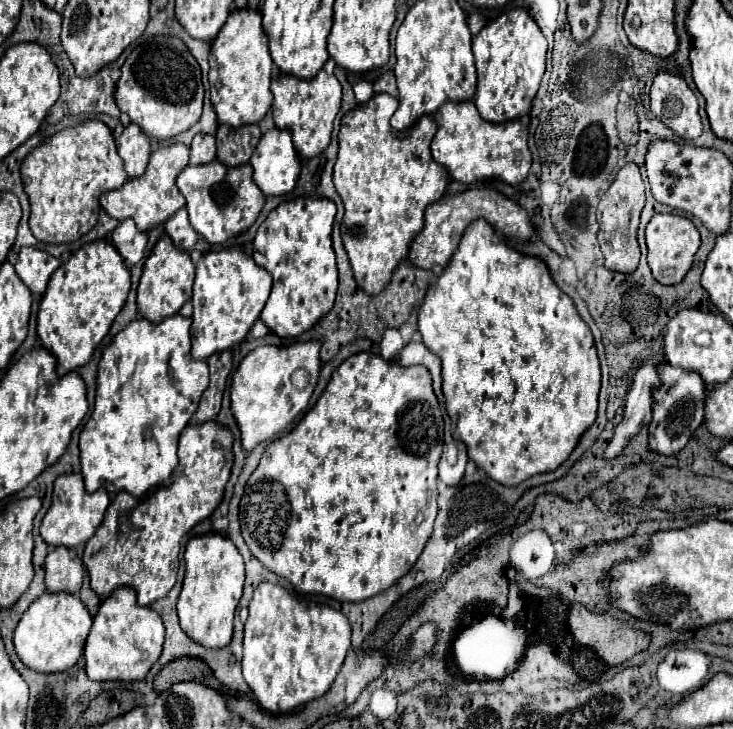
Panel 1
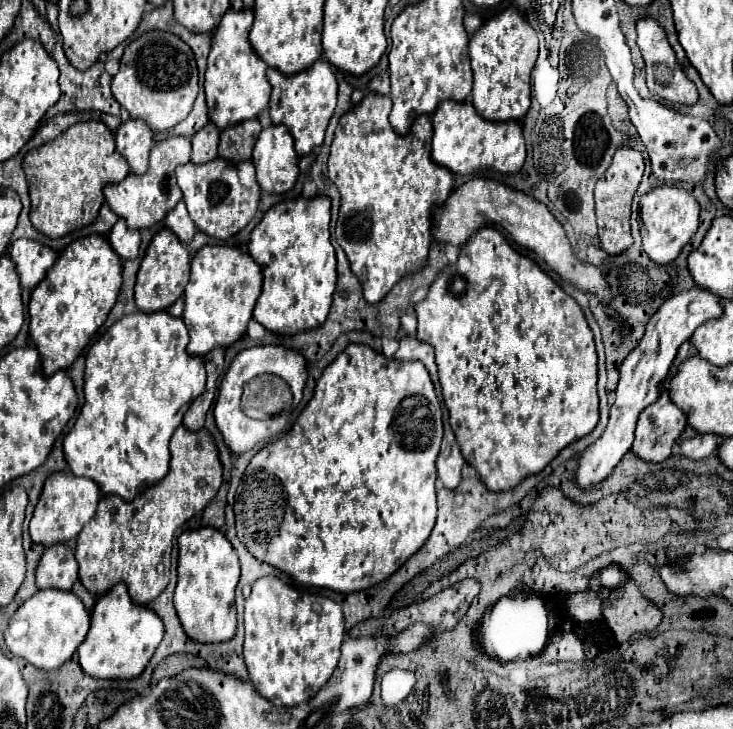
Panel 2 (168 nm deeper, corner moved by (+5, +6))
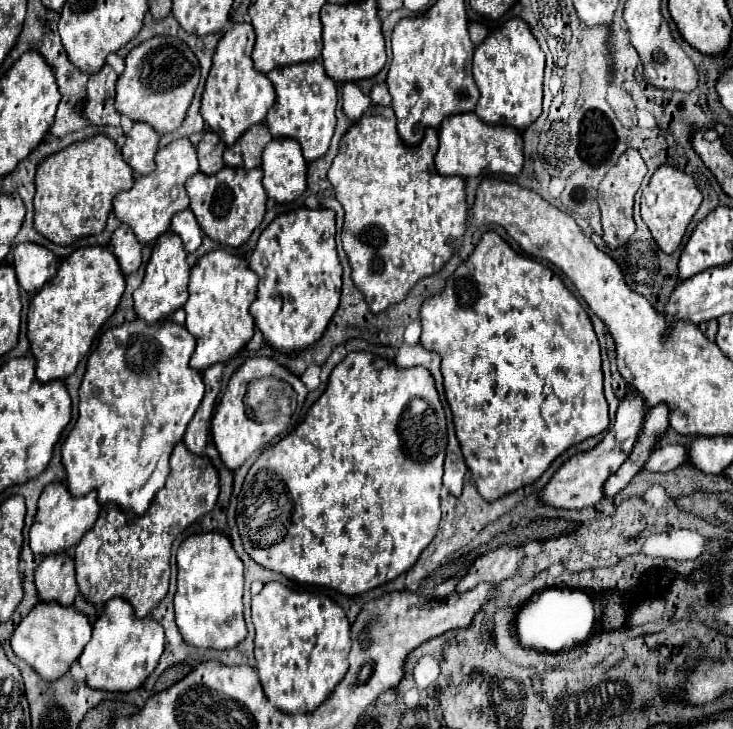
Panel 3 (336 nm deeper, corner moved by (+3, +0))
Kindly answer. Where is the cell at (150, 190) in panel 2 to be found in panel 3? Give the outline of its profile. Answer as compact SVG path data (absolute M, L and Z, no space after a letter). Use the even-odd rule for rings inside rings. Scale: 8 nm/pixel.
M177 138L169 146L161 148L155 156L157 168L147 174L135 178L135 184L131 190L117 194L113 200L113 212L123 222L129 224L141 244L153 244L163 232L169 230L171 218L189 208L189 196L185 192L185 180L199 172L197 152L195 146L189 142L189 138Z

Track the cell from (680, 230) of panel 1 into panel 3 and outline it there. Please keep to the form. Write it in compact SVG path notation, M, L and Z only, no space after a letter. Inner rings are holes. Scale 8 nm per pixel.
M673 164L659 166L657 172L651 176L651 182L643 190L643 196L641 196L641 216L643 216L643 222L649 226L655 242L661 246L663 252L671 254L673 250L677 250L677 246L681 244L681 240L685 236L685 230L687 230L691 218L699 210L701 198L703 196L699 192L695 180L685 170L679 170Z

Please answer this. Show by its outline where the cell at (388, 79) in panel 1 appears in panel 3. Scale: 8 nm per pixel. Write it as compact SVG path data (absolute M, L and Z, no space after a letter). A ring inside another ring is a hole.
M377 84L371 92L371 104L373 106L389 106L391 104L391 96L387 90L387 84Z

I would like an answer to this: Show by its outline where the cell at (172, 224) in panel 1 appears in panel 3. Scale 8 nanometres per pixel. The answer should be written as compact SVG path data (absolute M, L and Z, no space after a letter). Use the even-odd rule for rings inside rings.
M183 210L183 212L175 214L173 222L171 222L171 230L183 240L183 248L187 252L195 252L201 246L203 234L201 234L201 228L191 210Z

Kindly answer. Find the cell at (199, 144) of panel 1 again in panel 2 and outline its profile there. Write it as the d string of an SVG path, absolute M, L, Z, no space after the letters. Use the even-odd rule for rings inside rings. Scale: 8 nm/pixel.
M209 122L203 130L199 130L191 138L193 150L191 150L191 162L193 164L205 164L217 158L217 144L219 144L219 128Z

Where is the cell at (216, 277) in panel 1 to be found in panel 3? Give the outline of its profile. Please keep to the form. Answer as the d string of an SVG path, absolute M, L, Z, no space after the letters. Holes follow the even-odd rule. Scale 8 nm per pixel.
M213 250L197 260L189 280L189 300L185 302L185 328L195 336L197 348L191 356L191 368L205 370L211 364L227 362L253 338L255 322L249 314L251 302L257 298L259 276L249 264L225 250Z

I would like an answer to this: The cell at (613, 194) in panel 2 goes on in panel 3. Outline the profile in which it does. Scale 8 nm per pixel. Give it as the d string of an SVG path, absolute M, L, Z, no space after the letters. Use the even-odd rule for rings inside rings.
M633 148L625 150L619 158L619 162L605 174L605 178L599 184L599 206L601 206L601 222L603 222L603 240L609 248L619 248L627 244L627 240L635 232L635 222L633 222L633 198L635 192L639 190L643 178L647 174L647 166L641 158L641 154Z

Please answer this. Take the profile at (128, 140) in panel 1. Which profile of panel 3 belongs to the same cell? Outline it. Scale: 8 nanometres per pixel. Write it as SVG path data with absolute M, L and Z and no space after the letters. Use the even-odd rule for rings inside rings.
M133 122L133 128L127 132L127 142L121 148L121 152L123 152L123 160L133 168L133 172L137 176L143 176L143 174L149 174L155 170L157 150L159 150L159 134L145 122Z

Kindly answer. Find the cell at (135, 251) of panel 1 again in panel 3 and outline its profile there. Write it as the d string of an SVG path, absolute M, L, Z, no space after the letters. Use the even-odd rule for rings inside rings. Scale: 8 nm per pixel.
M121 224L113 234L111 234L111 242L109 242L111 252L117 256L121 270L125 274L135 272L141 266L141 244L135 238L135 234L131 232L131 228L127 224Z

